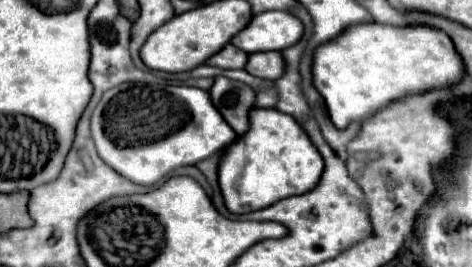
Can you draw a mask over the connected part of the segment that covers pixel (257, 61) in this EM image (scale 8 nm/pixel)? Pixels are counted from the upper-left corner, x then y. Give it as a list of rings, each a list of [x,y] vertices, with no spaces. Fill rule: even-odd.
[[[266,52],[266,54],[250,54],[246,60],[248,74],[264,78],[264,80],[276,80],[282,76],[284,62],[280,52]]]

